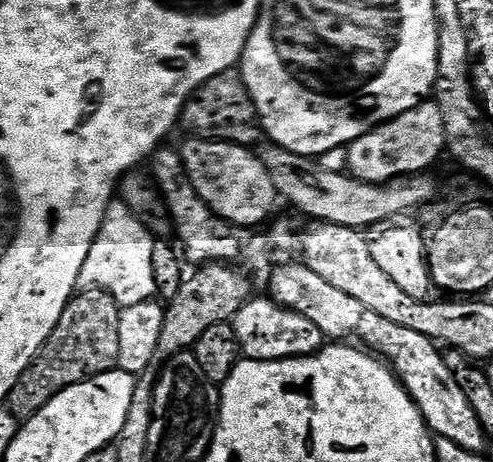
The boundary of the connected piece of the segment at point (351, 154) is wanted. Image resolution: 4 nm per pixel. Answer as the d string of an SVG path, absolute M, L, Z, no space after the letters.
M429 98L414 106L414 110L406 110L406 114L398 114L393 120L371 128L354 143L347 145L346 168L362 182L385 184L396 176L415 176L418 172L428 172L445 148L442 110L438 110L435 99Z

